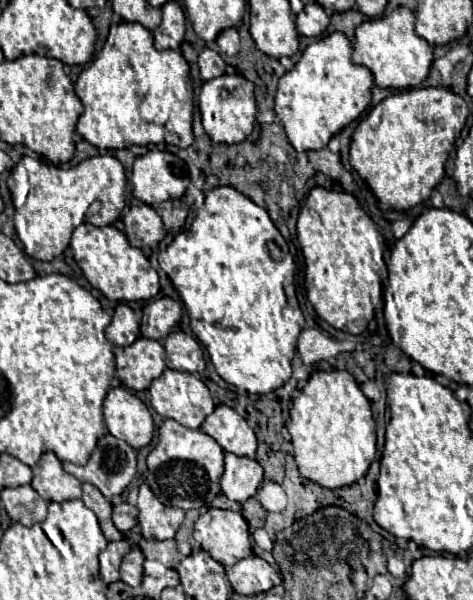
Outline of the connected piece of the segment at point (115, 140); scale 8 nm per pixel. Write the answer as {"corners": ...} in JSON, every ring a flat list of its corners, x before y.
{"corners":[[135,22,113,24,101,54,87,64,75,82,75,94,83,102,83,114,77,132,99,150,117,150,129,146,147,146,167,142,179,148,193,144,193,87,189,80,189,64,175,50,157,50,151,32]]}

